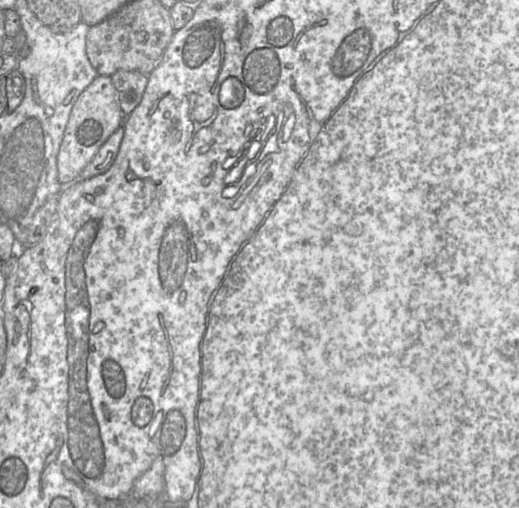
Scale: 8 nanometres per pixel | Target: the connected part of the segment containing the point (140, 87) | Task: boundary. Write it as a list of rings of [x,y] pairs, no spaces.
[[[119,70],[111,76],[119,106],[130,115],[140,104],[148,84],[148,75],[138,71]]]

